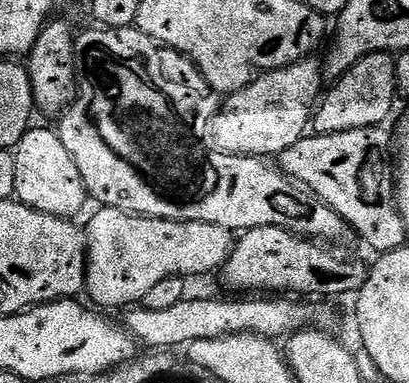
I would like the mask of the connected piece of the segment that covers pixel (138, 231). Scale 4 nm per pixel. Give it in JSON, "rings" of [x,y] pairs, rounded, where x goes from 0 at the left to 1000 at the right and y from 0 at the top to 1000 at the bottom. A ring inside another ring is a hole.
{"rings":[[[259,540],[235,543],[222,580],[208,587],[208,627],[213,634],[213,739],[210,773],[235,786],[230,794],[244,809],[301,807],[337,799],[355,770],[394,728],[416,723],[496,723],[504,713],[543,705],[560,676],[565,650],[575,642],[577,621],[567,601],[531,593],[499,577],[408,577],[403,569],[345,567],[335,556],[308,556],[293,546]]]}

